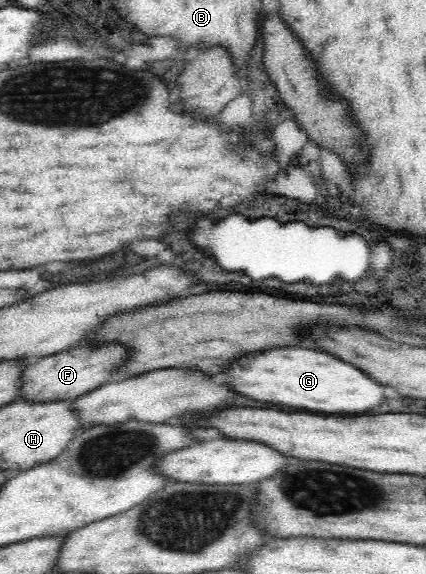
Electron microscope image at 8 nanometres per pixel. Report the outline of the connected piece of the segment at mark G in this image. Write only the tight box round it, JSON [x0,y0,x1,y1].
[229,347,387,413]

